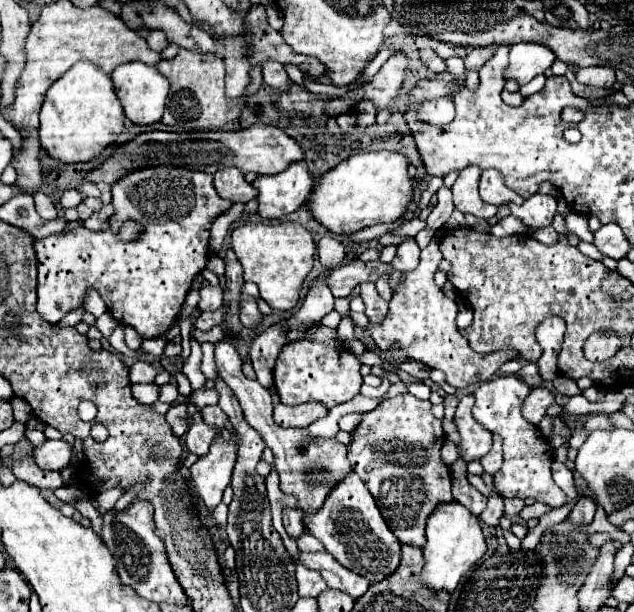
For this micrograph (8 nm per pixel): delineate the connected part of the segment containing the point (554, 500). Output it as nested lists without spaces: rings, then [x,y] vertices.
[[[497,375],[497,379],[481,383],[473,393],[475,395],[473,417],[481,421],[481,425],[485,425],[491,433],[503,437],[503,467],[499,469],[499,473],[493,475],[495,491],[501,497],[519,497],[519,499],[533,497],[539,503],[549,505],[551,509],[559,509],[565,505],[567,497],[553,483],[551,477],[551,463],[555,449],[547,443],[543,433],[523,417],[521,405],[527,393],[531,393],[531,387],[517,375]]]

